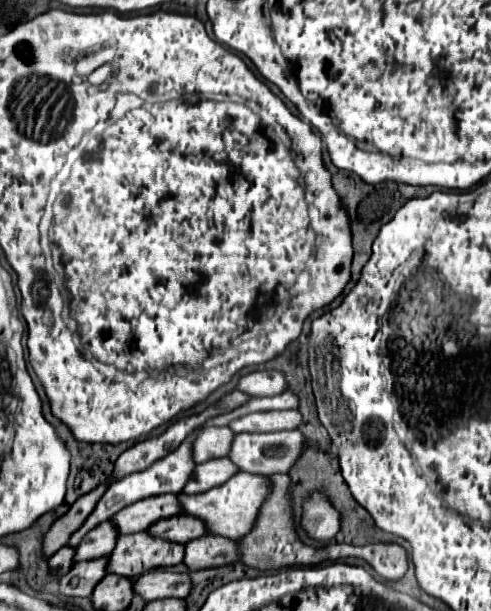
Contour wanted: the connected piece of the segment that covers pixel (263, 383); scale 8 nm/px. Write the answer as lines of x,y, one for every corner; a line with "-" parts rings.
261,370
241,378
239,390
249,396
275,396
287,390
287,378
279,370

